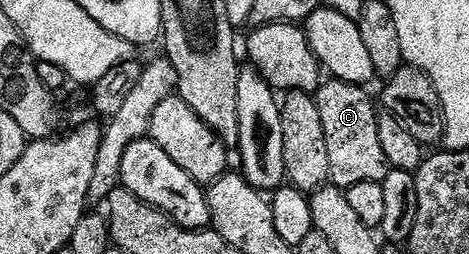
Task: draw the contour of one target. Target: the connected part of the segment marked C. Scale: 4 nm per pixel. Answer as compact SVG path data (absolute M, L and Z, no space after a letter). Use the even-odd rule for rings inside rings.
M330 78L316 93L320 123L324 125L324 142L328 142L330 184L335 188L345 190L359 182L381 184L382 179L392 171L388 158L384 158L384 149L380 146L380 112L375 97L373 100L366 91L363 85Z

